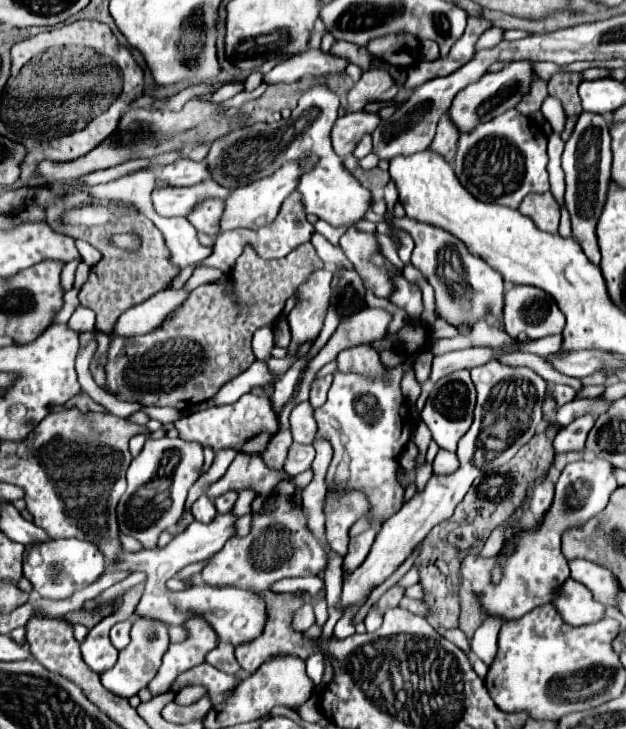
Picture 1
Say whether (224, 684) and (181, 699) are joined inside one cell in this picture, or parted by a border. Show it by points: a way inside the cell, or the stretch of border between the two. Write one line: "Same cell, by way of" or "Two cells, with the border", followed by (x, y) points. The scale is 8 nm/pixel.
Two cells, with the border (175, 694), (179, 693), (180, 691), (182, 691), (182, 689), (185, 689), (186, 687), (202, 686), (205, 687), (206, 690), (205, 696)

